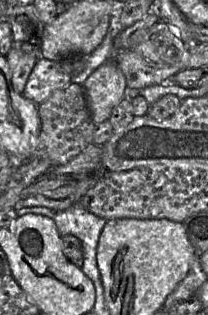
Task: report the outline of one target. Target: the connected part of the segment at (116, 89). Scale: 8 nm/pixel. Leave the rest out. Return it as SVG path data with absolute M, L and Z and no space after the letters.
M113 58L94 70L83 85L96 125L109 120L113 109L126 97L126 78Z

